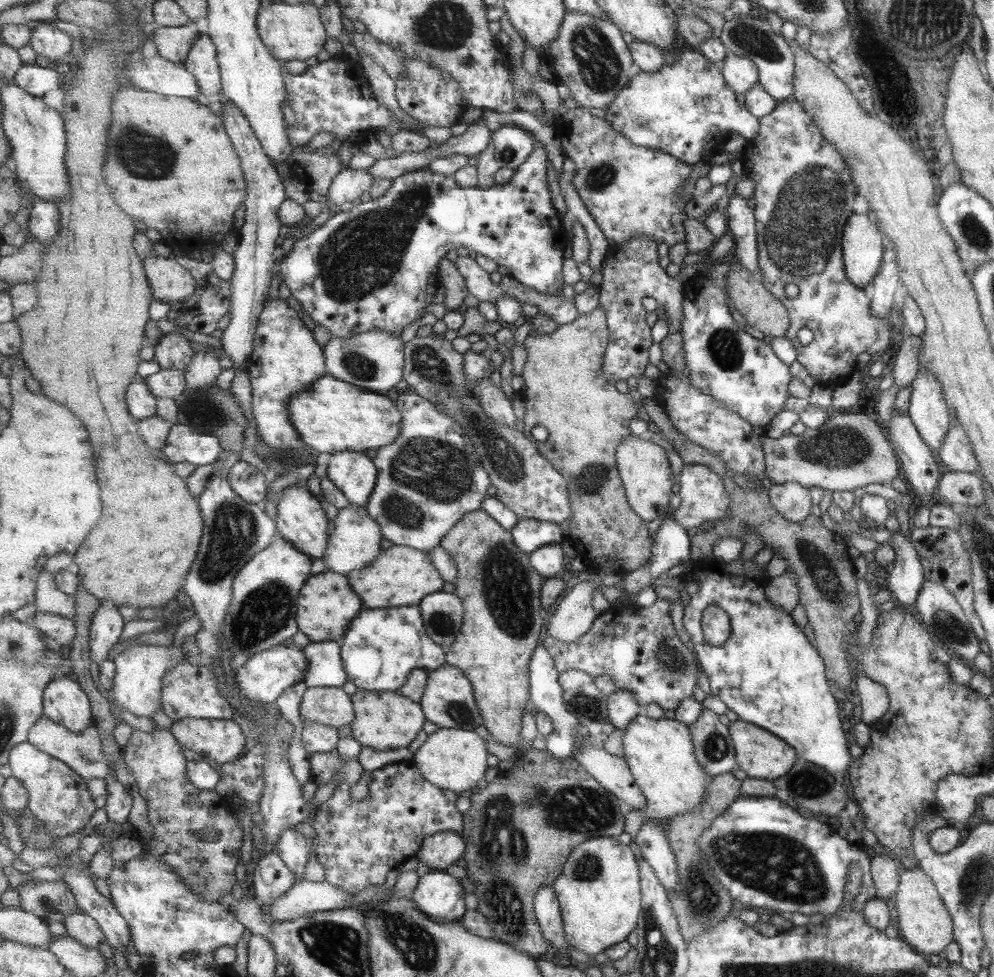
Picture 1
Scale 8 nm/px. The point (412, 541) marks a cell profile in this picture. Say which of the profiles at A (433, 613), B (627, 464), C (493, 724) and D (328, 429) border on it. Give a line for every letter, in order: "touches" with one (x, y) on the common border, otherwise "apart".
A: apart
B: apart
C: touches (458, 522)
D: touches (401, 427)

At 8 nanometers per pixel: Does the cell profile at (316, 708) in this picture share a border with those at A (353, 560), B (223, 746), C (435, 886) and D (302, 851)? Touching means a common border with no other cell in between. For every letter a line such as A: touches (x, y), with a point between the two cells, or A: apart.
A: apart
B: apart
C: apart
D: apart

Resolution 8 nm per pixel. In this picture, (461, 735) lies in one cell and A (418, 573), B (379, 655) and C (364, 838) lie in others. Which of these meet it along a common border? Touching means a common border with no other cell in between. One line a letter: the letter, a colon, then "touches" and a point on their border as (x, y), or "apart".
A: apart
B: apart
C: touches (431, 780)

